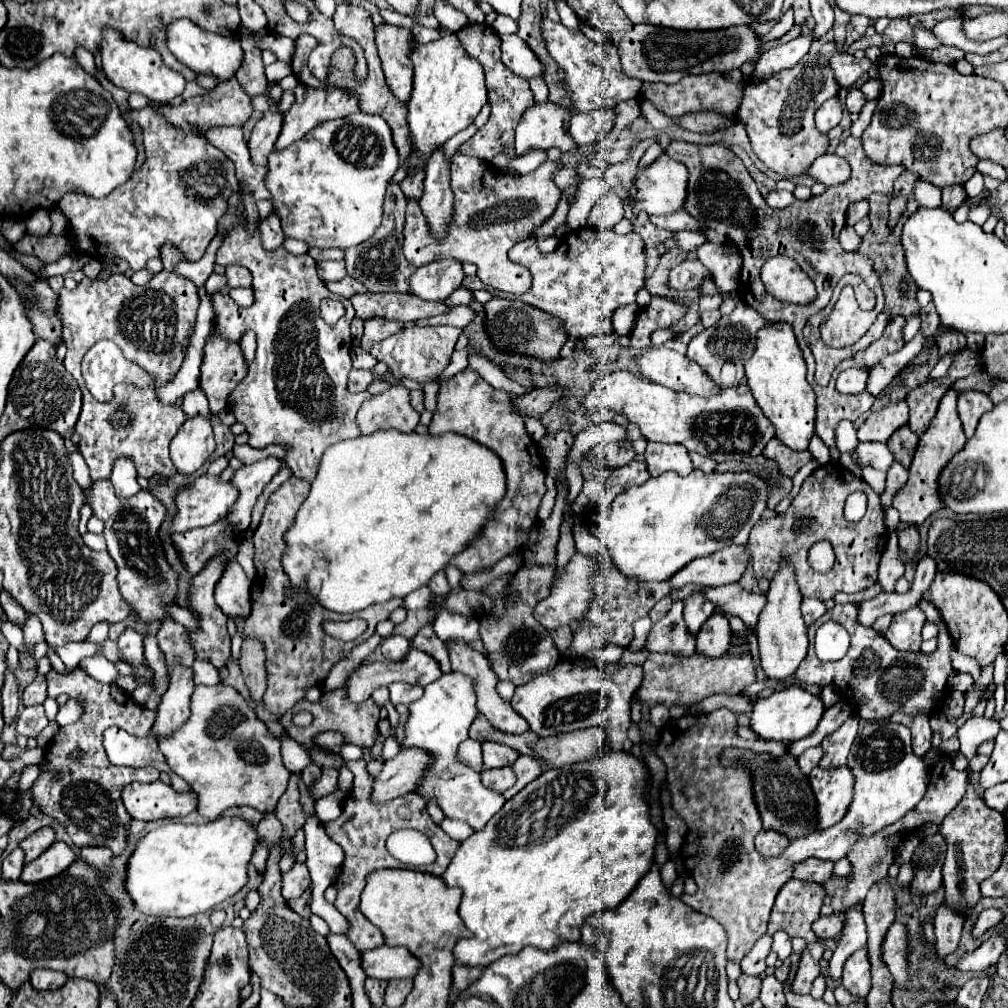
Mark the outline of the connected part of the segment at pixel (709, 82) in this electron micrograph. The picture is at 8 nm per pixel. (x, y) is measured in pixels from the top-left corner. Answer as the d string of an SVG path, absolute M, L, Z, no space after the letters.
M701 73L701 75L687 75L679 83L665 85L665 83L645 83L641 89L641 97L651 101L661 113L665 113L669 119L679 121L681 117L689 113L699 111L715 111L721 115L727 115L733 123L737 121L737 111L741 107L743 89L749 81L743 77L741 81L731 81L721 73Z

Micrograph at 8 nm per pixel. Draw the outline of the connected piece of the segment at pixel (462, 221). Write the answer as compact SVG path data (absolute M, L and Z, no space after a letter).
M595 145L575 147L561 155L561 161L543 161L535 171L519 177L503 175L493 165L467 157L467 155L453 155L451 159L451 189L453 189L453 217L443 239L435 239L431 235L431 227L427 217L423 215L419 203L413 199L407 203L407 221L405 221L405 245L403 253L409 263L421 267L437 259L457 259L459 263L475 263L479 279L495 289L521 295L527 291L531 283L531 275L525 267L511 263L507 259L507 251L531 237L531 233L547 221L561 197L559 187L553 181L553 175L561 169L577 169L589 155L595 153Z

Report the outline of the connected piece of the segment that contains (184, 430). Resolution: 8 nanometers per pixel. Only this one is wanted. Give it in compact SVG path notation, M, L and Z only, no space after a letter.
M189 419L171 441L171 461L179 475L193 475L215 451L209 419Z

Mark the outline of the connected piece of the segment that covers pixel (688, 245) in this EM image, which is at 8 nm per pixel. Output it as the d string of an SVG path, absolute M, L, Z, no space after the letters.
M679 231L679 233L675 233L675 237L679 241L679 247L685 251L695 251L703 243L707 243L707 235L693 233L693 231Z

